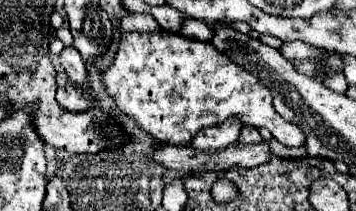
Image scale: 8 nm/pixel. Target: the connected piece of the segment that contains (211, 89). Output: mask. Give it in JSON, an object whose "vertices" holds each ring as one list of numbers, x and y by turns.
{"vertices":[[124,33,116,59,104,71,102,81,128,117,170,145,190,141,200,129,220,125,228,117,240,117,250,127,268,127,288,147,300,147,306,141,300,127,274,111,270,89,260,79,232,63,210,43,188,39,180,33]]}

